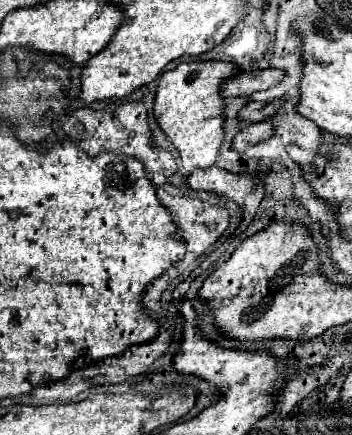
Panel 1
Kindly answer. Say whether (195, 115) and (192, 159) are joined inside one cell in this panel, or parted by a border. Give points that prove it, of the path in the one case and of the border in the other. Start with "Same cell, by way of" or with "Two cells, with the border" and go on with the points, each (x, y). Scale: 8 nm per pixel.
Same cell, by way of (191, 139)

